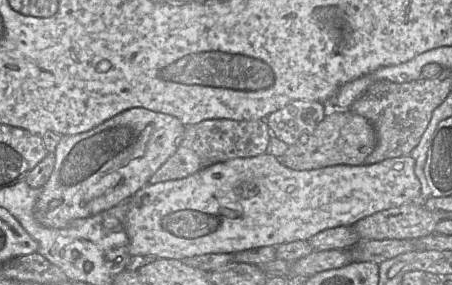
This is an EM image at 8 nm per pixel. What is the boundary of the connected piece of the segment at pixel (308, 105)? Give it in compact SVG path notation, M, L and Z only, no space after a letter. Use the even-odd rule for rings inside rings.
M296 100L269 114L265 121L272 136L293 145L309 136L330 109L327 103Z

